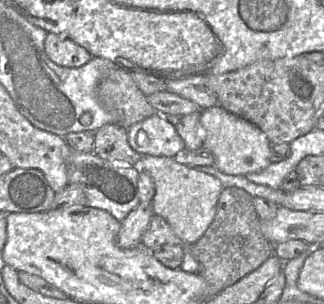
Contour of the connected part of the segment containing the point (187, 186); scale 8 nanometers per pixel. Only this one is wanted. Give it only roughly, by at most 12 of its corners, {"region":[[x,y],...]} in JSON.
{"region":[[141,156],[154,213],[183,246],[212,223],[224,188],[179,158]]}

